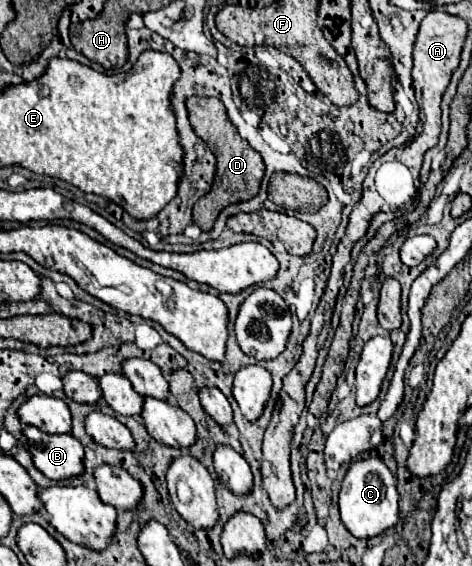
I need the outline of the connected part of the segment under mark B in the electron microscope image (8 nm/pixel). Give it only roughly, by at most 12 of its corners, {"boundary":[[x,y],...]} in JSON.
{"boundary":[[26,425],[34,467],[58,481],[80,475],[84,449],[70,433]]}

